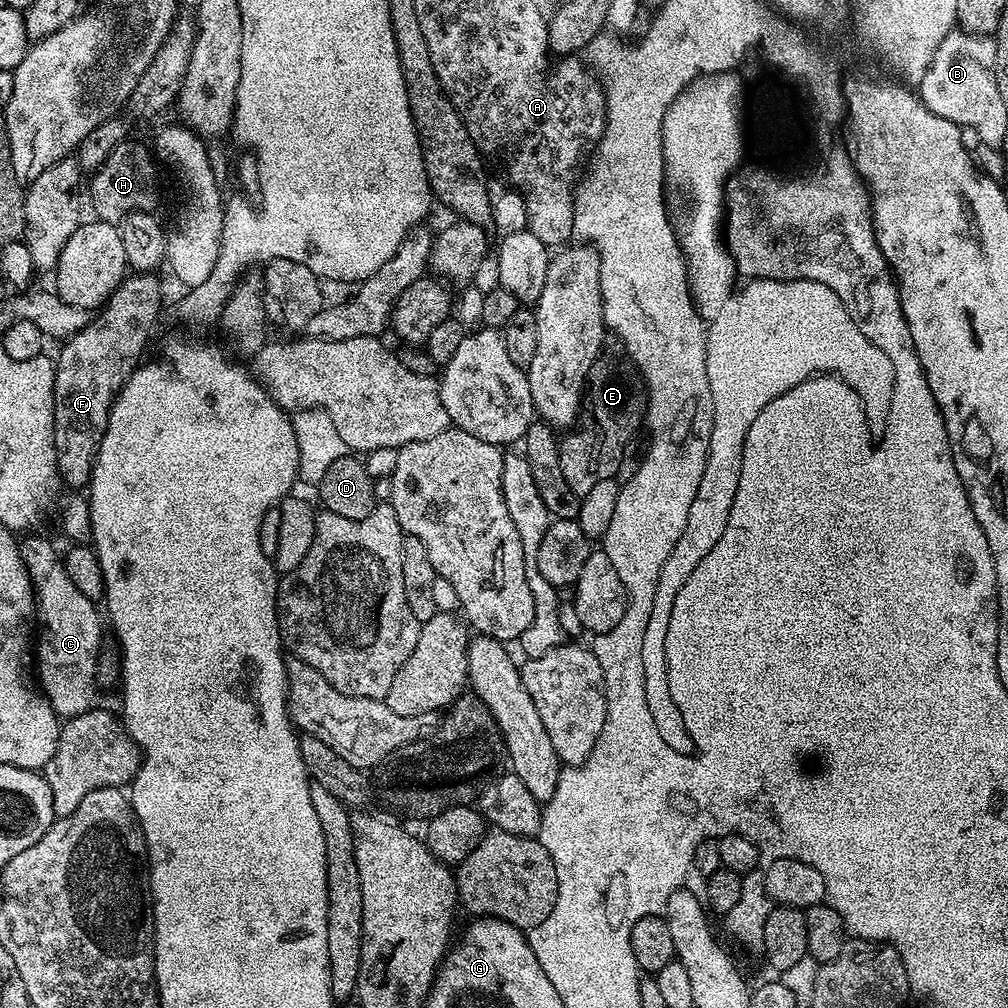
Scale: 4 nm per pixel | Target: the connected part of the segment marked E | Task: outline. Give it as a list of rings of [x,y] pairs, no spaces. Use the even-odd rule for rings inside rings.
[[[601,358],[595,360],[592,368],[588,372],[586,391],[583,394],[583,403],[579,413],[578,423],[567,433],[568,437],[559,441],[560,445],[560,465],[562,466],[562,478],[566,478],[566,486],[570,486],[570,490],[574,490],[574,494],[583,498],[589,494],[598,482],[605,481],[617,475],[616,471],[620,468],[620,463],[624,460],[624,451],[628,448],[628,443],[636,436],[636,431],[641,431],[642,425],[646,420],[646,409],[648,407],[648,389],[644,387],[644,377],[640,375],[639,368],[635,364],[629,362],[627,359],[621,358],[617,360],[608,360]]]

